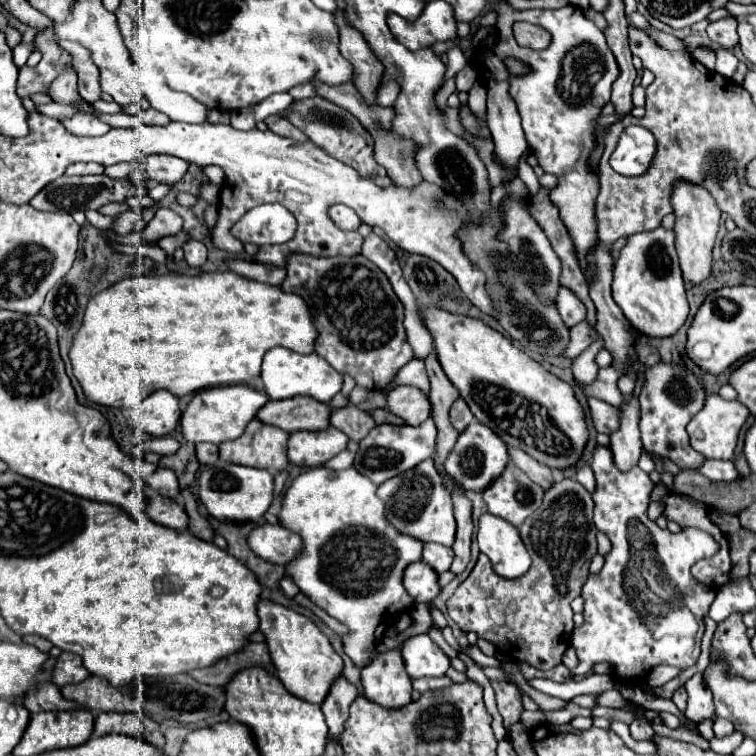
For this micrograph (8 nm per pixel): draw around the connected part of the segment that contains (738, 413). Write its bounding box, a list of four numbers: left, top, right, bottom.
[688,395,750,459]

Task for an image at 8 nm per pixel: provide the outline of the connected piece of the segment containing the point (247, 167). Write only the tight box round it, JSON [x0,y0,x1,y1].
[154,123,500,319]

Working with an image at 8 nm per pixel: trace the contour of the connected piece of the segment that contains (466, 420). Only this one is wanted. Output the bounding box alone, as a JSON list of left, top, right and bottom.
[450,399,474,433]

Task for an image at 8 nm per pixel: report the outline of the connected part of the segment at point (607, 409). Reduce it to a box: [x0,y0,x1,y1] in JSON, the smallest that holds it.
[588,397,618,433]

